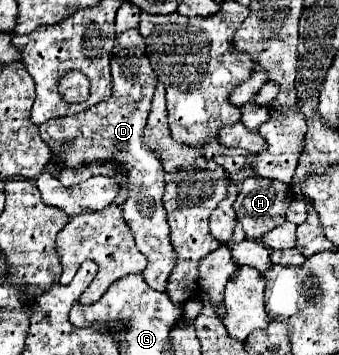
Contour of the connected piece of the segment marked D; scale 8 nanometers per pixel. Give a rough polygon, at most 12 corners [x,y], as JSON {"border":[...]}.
{"border":[[136,29],[112,51],[112,95],[44,121],[58,163],[124,165],[122,211],[166,291],[176,253],[164,171],[144,145],[158,77]]}

